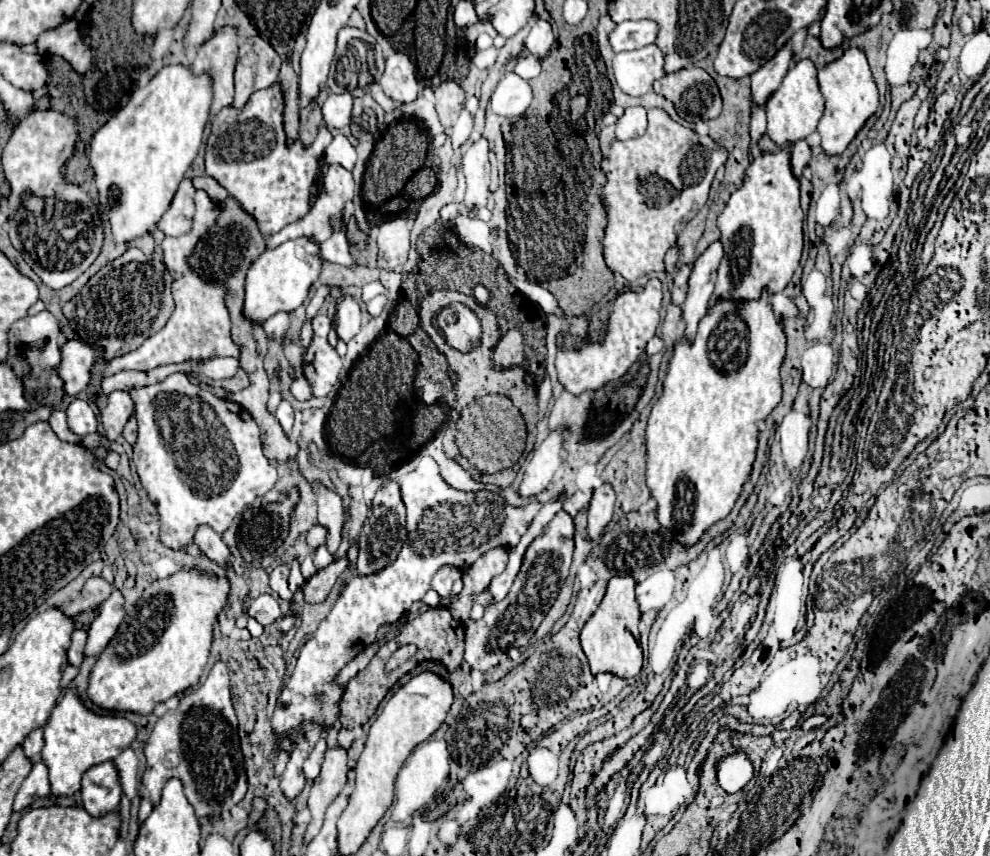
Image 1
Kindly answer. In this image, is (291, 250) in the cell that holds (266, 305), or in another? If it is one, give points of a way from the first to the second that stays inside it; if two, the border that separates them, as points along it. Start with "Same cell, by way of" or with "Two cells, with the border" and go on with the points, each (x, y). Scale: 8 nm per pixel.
Same cell, by way of (273, 273)

